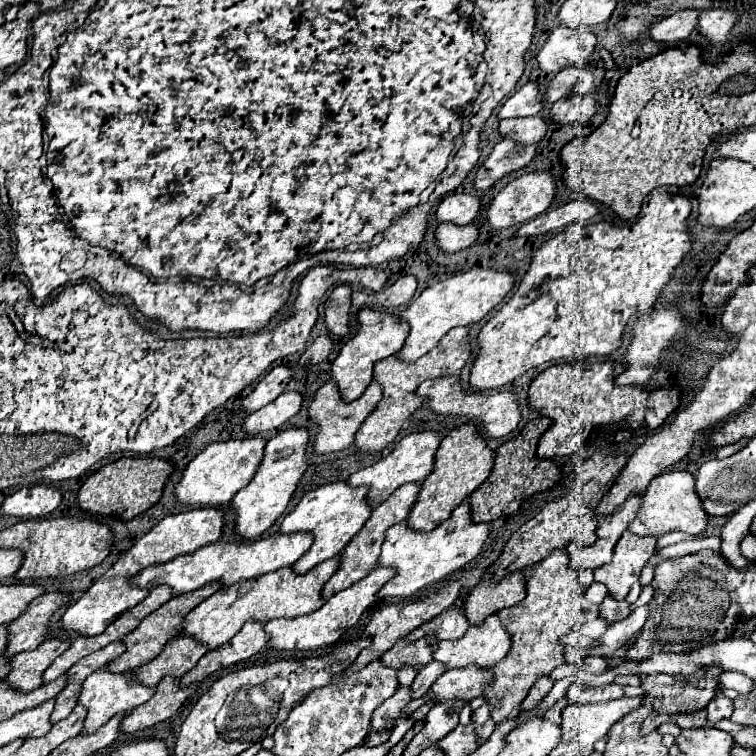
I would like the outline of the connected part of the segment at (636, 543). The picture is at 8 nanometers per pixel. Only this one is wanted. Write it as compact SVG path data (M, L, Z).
M623 531L611 563L595 569L595 581L607 585L609 593L617 599L625 599L631 585L639 579L643 565L655 553L655 543L655 537L635 537L631 531Z

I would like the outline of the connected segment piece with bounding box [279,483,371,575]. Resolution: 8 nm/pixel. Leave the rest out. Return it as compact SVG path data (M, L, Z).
M329 483L303 495L303 499L295 505L295 509L289 515L285 515L279 527L279 533L313 535L311 549L299 561L295 561L295 565L291 565L293 573L303 575L321 561L339 555L339 551L349 543L349 539L363 527L363 523L371 515L371 507L365 501L365 497L367 497L367 487L349 487L347 483Z

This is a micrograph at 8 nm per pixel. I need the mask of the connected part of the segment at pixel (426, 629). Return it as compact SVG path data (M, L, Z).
M451 605L449 609L445 609L431 621L419 625L419 629L415 629L415 633L409 633L407 641L415 641L415 639L421 639L421 637L433 635L433 633L439 639L455 639L455 637L463 637L463 633L467 633L469 627L471 627L471 623L465 617L465 609L461 605Z

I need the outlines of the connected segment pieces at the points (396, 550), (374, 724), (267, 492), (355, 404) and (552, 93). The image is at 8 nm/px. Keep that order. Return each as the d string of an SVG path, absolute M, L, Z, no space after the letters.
M461 503L453 509L451 517L437 525L433 531L413 531L405 523L397 523L385 533L385 541L381 545L379 555L379 567L393 567L397 575L385 583L385 587L379 589L377 599L385 597L407 597L413 591L443 579L455 569L461 569L467 565L473 557L479 555L485 539L489 535L487 523L473 523L469 517L469 503Z
M399 685L395 695L389 697L389 701L383 701L379 709L375 709L371 717L371 731L391 731L395 725L395 719L401 715L401 711L413 701L411 687Z
M287 429L287 431L279 431L273 439L267 441L265 455L257 473L253 475L247 487L235 493L231 501L237 513L235 529L233 529L235 535L239 535L241 539L257 539L285 511L303 471L307 469L307 461L305 461L307 439L309 439L309 433L305 429Z
M327 381L321 389L317 389L313 401L307 407L309 419L317 425L317 433L315 433L315 441L313 441L313 453L333 453L333 451L341 451L341 449L349 447L353 443L355 431L365 421L365 417L375 409L379 399L381 399L381 387L377 381L373 381L363 391L363 397L359 397L357 401L351 401L351 403L341 401L341 397L337 393L337 385L333 381Z
M565 67L563 71L559 71L547 87L547 101L555 103L567 95L573 93L587 93L593 89L593 75L587 69L577 69L577 67Z

